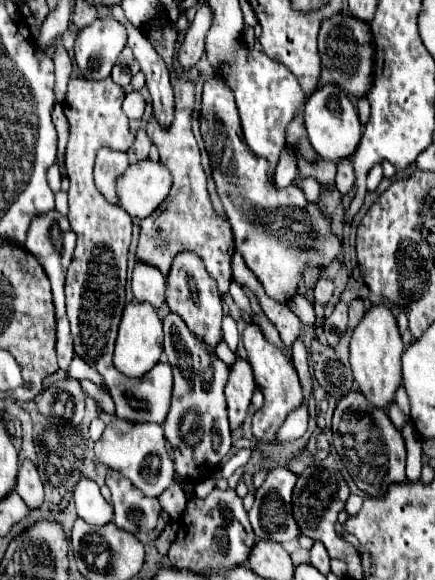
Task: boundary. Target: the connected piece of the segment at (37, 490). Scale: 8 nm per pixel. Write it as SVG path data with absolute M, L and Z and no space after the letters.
M24 460L24 464L20 466L18 482L16 482L16 492L18 492L20 498L30 506L30 510L40 508L42 502L44 502L42 480L40 480L40 476L38 476L36 466L34 466L30 460Z

